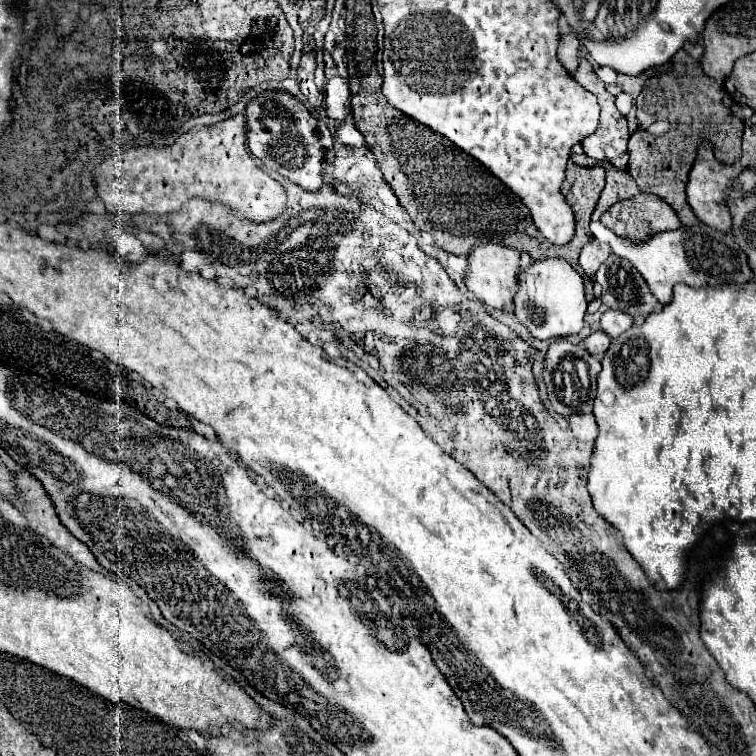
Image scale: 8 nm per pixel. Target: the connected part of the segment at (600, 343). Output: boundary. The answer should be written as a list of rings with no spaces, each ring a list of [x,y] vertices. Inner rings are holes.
[[[594,331],[592,335],[588,335],[588,337],[584,339],[584,345],[586,345],[586,349],[588,349],[596,359],[600,359],[600,357],[606,353],[608,345],[610,345],[610,337],[608,337],[604,331]]]

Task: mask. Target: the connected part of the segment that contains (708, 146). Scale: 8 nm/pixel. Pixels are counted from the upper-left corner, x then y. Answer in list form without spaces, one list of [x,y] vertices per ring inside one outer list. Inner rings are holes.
[[[702,141],[702,145],[698,145],[698,155],[696,155],[696,161],[692,165],[692,173],[688,177],[688,203],[692,207],[692,211],[696,213],[696,217],[710,225],[712,229],[718,229],[718,231],[724,231],[728,233],[730,231],[730,225],[732,225],[732,219],[730,219],[730,213],[728,213],[728,207],[724,203],[726,195],[726,187],[730,185],[730,181],[738,175],[740,171],[734,169],[734,165],[722,165],[714,159],[714,153],[712,153],[712,143],[708,141]]]

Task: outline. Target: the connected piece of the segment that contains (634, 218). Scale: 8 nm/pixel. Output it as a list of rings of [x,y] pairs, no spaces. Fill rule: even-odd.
[[[640,193],[638,197],[618,201],[600,217],[600,223],[634,241],[642,241],[654,233],[680,227],[674,209],[652,193]]]

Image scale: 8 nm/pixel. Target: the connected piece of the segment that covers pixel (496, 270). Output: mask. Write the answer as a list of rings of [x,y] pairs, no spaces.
[[[482,241],[474,245],[474,249],[468,253],[468,271],[464,275],[466,289],[490,307],[496,307],[496,309],[510,307],[512,297],[518,291],[518,281],[516,281],[516,275],[520,269],[518,259],[520,259],[518,249],[506,247],[498,241]]]

